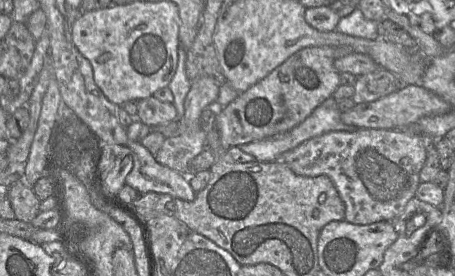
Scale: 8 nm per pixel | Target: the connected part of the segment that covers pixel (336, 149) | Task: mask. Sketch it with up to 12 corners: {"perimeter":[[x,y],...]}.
{"perimeter":[[331,131],[283,153],[326,175],[356,225],[390,221],[415,193],[424,137]]}

